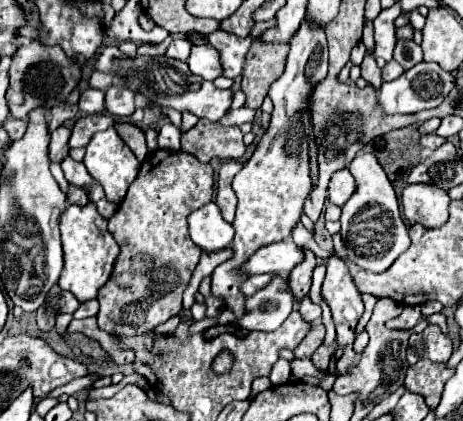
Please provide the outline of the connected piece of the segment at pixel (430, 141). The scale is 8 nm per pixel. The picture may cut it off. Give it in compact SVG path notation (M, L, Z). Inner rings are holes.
M426 134L426 136L420 136L420 146L422 148L430 148L430 150L436 150L438 146L442 146L446 142L446 138L440 138L436 134Z

